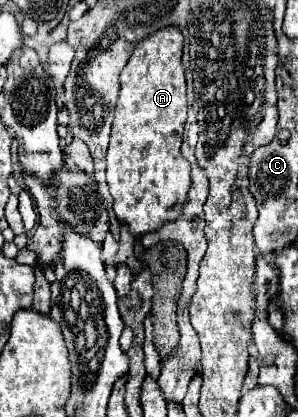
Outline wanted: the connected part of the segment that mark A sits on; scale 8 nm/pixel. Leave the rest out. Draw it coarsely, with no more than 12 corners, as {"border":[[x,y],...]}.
{"border":[[181,29],[135,47],[107,149],[135,237],[177,219],[191,165]]}

